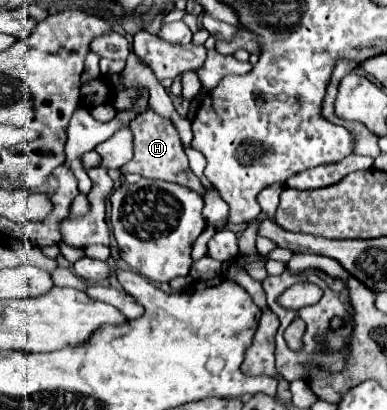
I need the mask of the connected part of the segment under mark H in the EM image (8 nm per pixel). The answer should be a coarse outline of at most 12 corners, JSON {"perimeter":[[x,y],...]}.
{"perimeter":[[144,109],[120,171],[206,195],[174,125]]}

